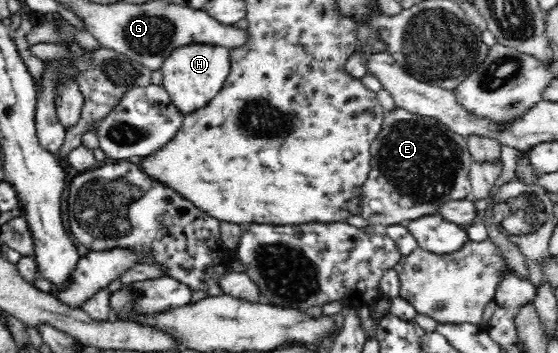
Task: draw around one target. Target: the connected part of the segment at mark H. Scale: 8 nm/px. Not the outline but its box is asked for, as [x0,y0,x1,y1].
[161,43,229,115]

